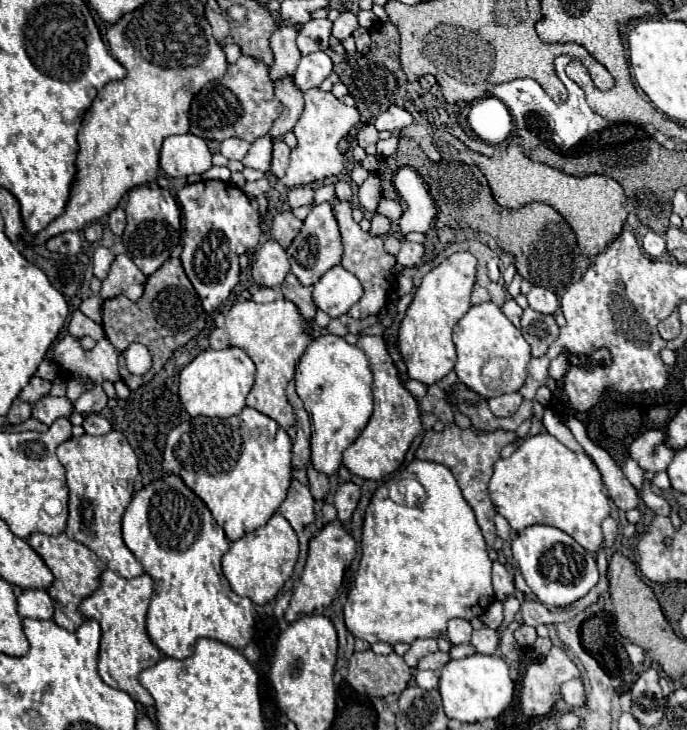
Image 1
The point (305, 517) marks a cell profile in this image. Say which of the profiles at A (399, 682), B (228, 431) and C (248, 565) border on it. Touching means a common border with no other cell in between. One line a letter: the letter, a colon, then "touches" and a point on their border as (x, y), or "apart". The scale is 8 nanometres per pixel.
A: apart
B: touches (285, 496)
C: touches (286, 520)

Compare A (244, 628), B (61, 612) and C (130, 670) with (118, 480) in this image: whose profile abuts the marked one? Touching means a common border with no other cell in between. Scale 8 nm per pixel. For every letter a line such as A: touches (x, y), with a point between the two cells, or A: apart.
A: touches (124, 541)
B: touches (87, 547)
C: touches (123, 576)

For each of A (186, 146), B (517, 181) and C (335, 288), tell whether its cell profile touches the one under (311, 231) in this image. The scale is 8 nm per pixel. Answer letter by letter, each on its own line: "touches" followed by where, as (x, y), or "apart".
A: apart
B: apart
C: touches (325, 272)

